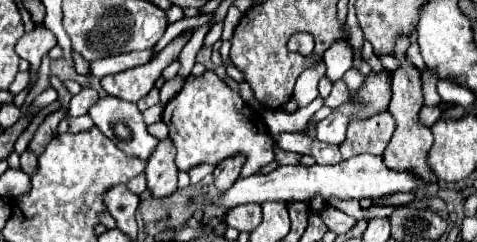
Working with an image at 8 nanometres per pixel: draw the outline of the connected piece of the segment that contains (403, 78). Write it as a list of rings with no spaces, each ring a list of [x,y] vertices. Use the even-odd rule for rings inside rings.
[[[402,36],[402,40],[398,40],[398,52],[394,52],[394,56],[402,62],[402,66],[392,74],[392,100],[388,106],[388,112],[394,116],[396,122],[396,130],[392,134],[390,144],[386,146],[384,152],[384,164],[392,170],[404,170],[404,172],[412,172],[414,176],[418,176],[424,182],[436,182],[434,172],[430,170],[426,158],[428,158],[428,150],[434,142],[432,132],[428,126],[424,126],[418,118],[422,106],[424,106],[424,98],[422,98],[422,80],[420,80],[420,70],[416,70],[414,66],[410,66],[406,62],[406,48],[410,46],[410,38]]]

